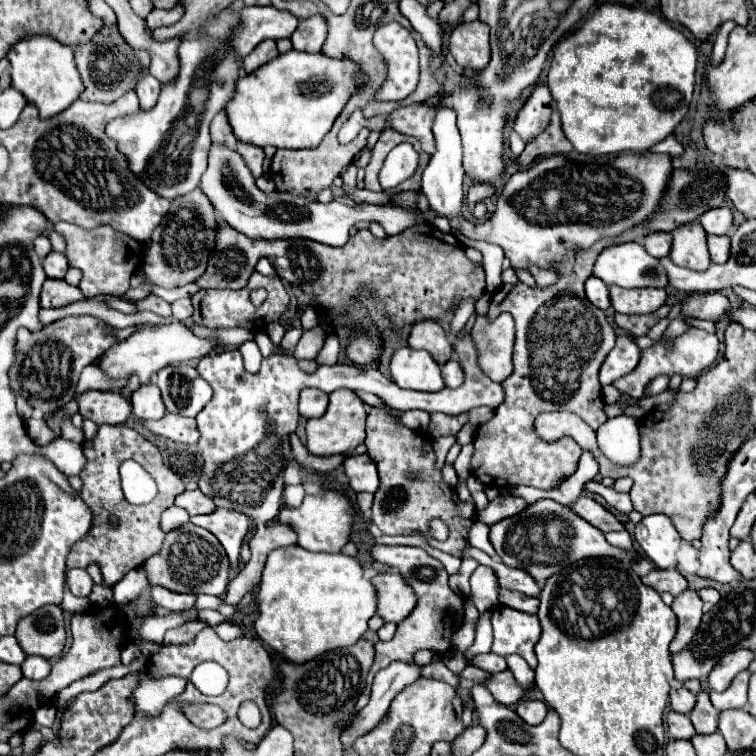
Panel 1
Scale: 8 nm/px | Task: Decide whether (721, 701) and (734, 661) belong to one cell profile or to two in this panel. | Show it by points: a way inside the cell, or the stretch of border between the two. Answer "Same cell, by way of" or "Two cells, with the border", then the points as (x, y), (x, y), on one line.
Two cells, with the border (711, 690), (715, 692), (725, 691), (732, 684), (732, 681), (734, 680), (734, 677), (736, 677), (736, 675), (739, 675), (742, 671), (751, 669)

